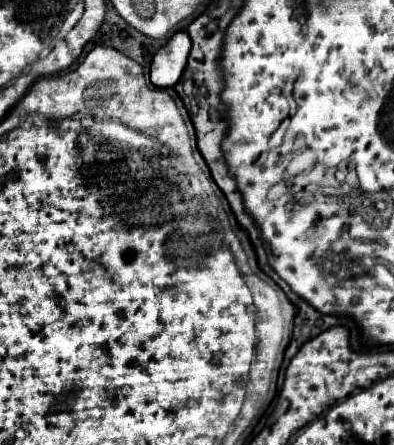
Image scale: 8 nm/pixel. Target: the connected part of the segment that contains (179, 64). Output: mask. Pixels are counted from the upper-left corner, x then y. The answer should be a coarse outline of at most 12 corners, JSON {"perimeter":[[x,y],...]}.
{"perimeter":[[177,32],[155,56],[151,82],[171,88],[191,52],[187,32]]}

